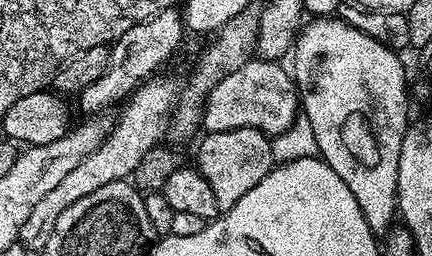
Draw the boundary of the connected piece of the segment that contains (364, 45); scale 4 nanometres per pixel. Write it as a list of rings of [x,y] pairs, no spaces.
[[[314,18],[299,31],[292,49],[293,56],[294,68],[292,67],[292,75],[294,77],[294,87],[298,90],[301,111],[306,115],[308,122],[312,126],[315,149],[320,153],[321,159],[325,160],[328,166],[332,166],[332,170],[336,170],[336,174],[340,174],[340,178],[344,178],[344,186],[348,186],[348,190],[352,190],[352,198],[356,198],[356,202],[360,202],[360,210],[374,233],[385,234],[389,232],[395,223],[398,211],[400,146],[402,145],[402,136],[406,133],[408,127],[408,119],[406,120],[406,92],[408,96],[408,84],[406,88],[406,68],[402,65],[401,58],[398,57],[401,55],[395,49],[376,42],[376,38],[356,30],[356,26],[348,26],[348,22],[337,18]]]

